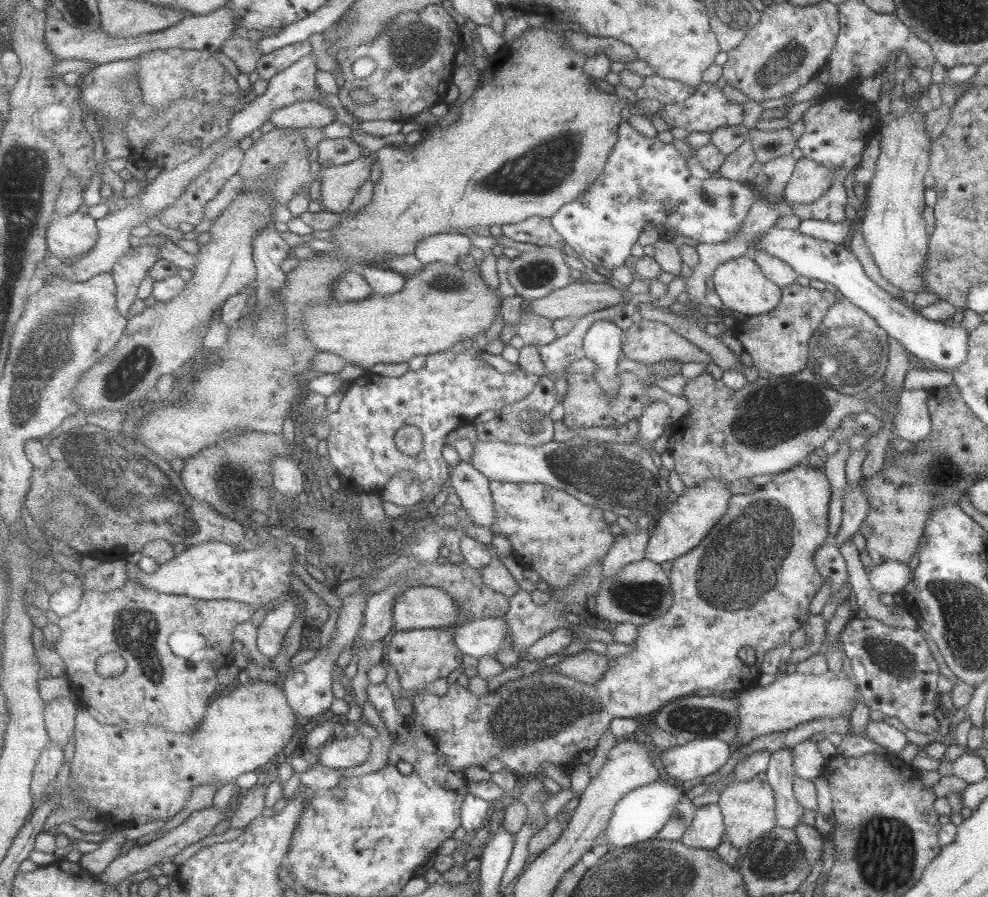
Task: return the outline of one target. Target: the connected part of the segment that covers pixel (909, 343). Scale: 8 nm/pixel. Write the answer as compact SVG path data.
M772 226L752 244L751 251L754 250L766 251L780 257L799 275L834 285L839 297L848 299L867 312L887 332L887 336L900 341L906 350L922 361L932 362L937 369L954 371L968 359L968 330L960 324L947 326L943 321L928 320L884 291L866 275L860 260L852 253L848 244L834 244L802 234L799 230Z

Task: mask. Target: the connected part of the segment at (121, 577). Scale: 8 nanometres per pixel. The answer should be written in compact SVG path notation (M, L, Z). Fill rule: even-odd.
M126 558L103 560L95 569L85 575L84 587L89 590L110 591L120 589L130 583Z

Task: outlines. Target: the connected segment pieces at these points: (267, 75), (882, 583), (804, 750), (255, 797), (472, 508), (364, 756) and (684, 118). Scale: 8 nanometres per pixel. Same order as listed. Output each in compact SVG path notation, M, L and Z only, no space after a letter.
M304 40L304 42L290 44L275 50L273 53L264 55L259 64L260 78L271 82L277 74L286 71L292 64L300 62L305 56L310 56L310 54L313 54L312 52L314 52L312 42Z
M896 560L873 565L869 572L870 584L879 594L902 593L903 588L906 588L912 579L912 571L908 564Z
M808 739L791 749L794 758L795 776L814 783L815 778L824 774L827 759L820 753L818 744Z
M269 781L249 790L241 801L236 814L231 818L231 828L249 827L258 817L266 812L267 801L270 790Z
M462 460L453 468L450 482L463 500L462 508L469 512L476 524L494 528L498 514L492 479L472 463Z
M359 734L342 740L331 740L320 755L321 762L335 769L354 768L370 760L372 739Z
M702 80L694 94L681 103L662 105L658 111L662 119L670 126L684 128L690 132L712 132L722 126L738 126L744 118L743 105L726 99L724 92L716 83L707 83Z

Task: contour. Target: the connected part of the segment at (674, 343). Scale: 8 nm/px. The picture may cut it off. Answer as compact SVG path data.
M641 319L638 323L632 325L625 330L626 340L622 340L621 348L628 359L632 361L642 362L647 366L654 365L655 363L676 360L682 363L698 363L708 365L712 358L706 351L694 345L690 339L682 337L680 333L676 333L668 324L660 321L653 321L648 319Z

